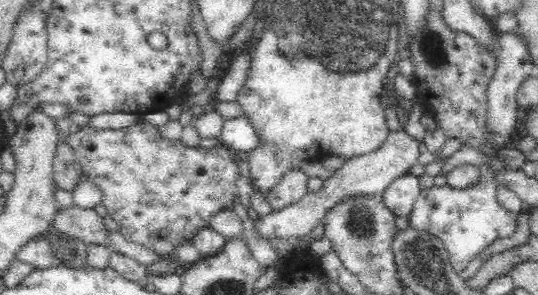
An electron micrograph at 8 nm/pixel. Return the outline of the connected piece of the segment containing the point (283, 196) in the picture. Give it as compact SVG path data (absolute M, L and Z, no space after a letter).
M288 170L282 180L270 192L266 192L266 201L272 209L280 210L289 204L298 202L308 193L308 176L299 170Z

